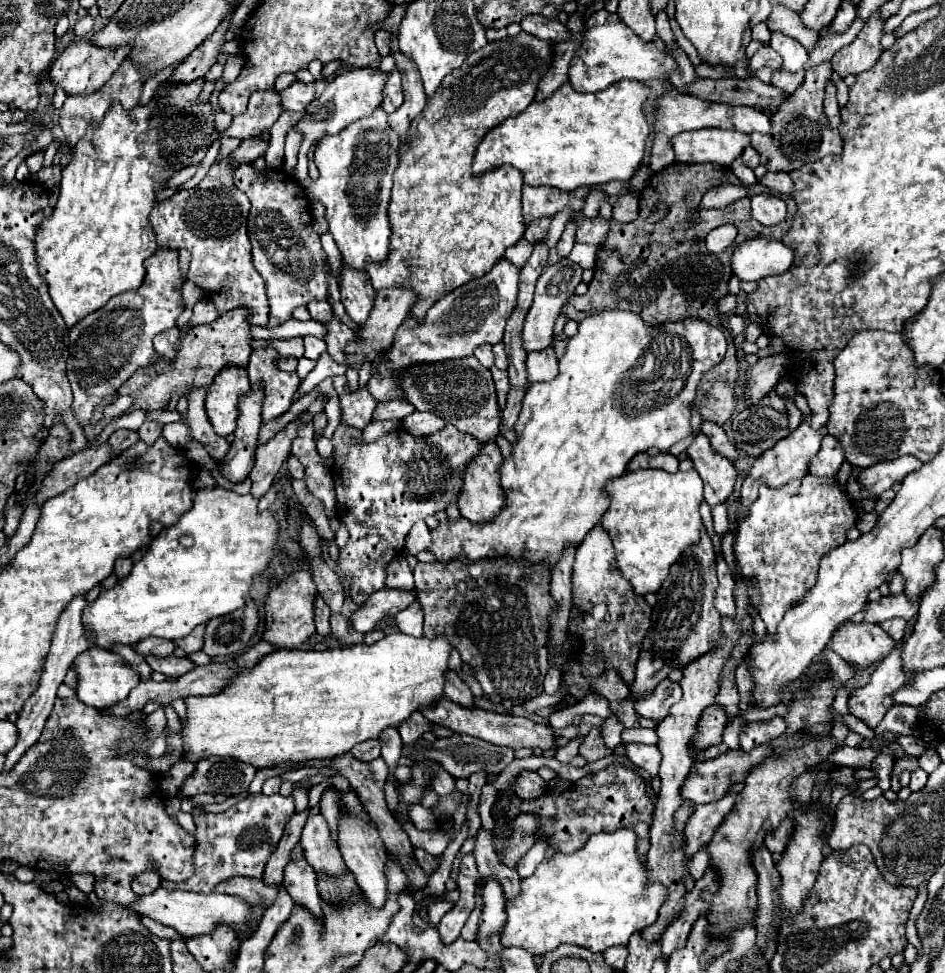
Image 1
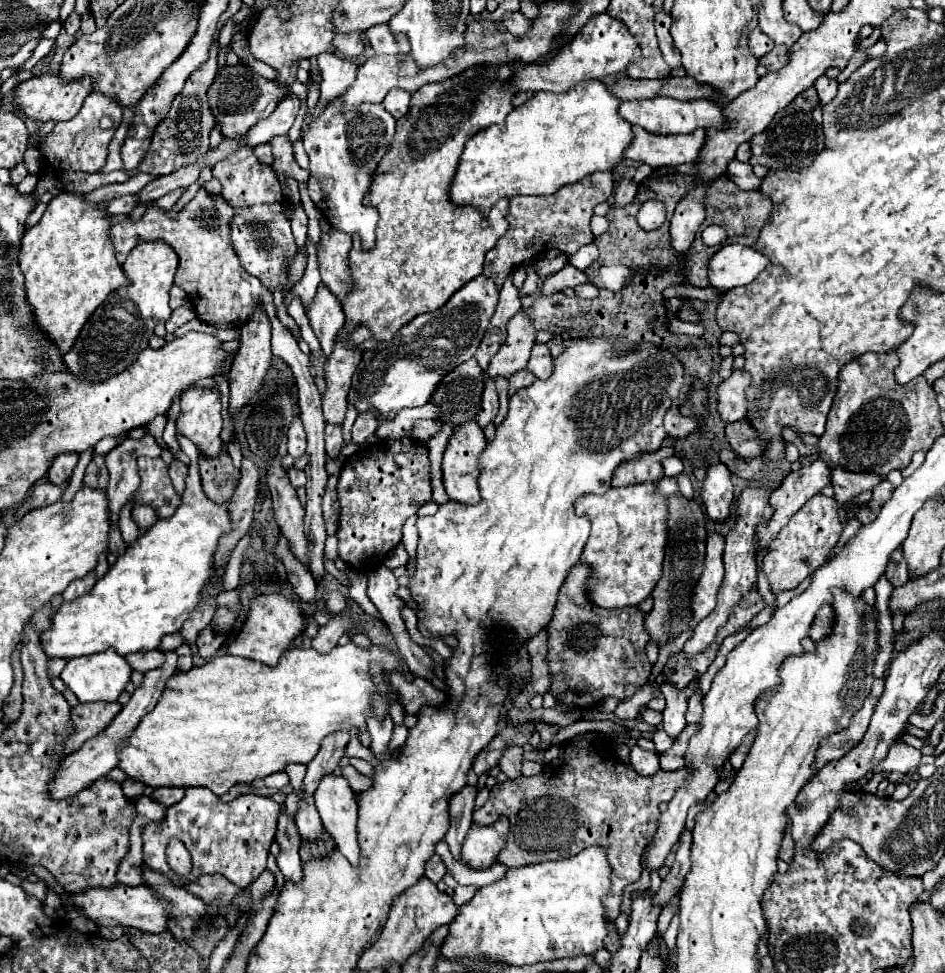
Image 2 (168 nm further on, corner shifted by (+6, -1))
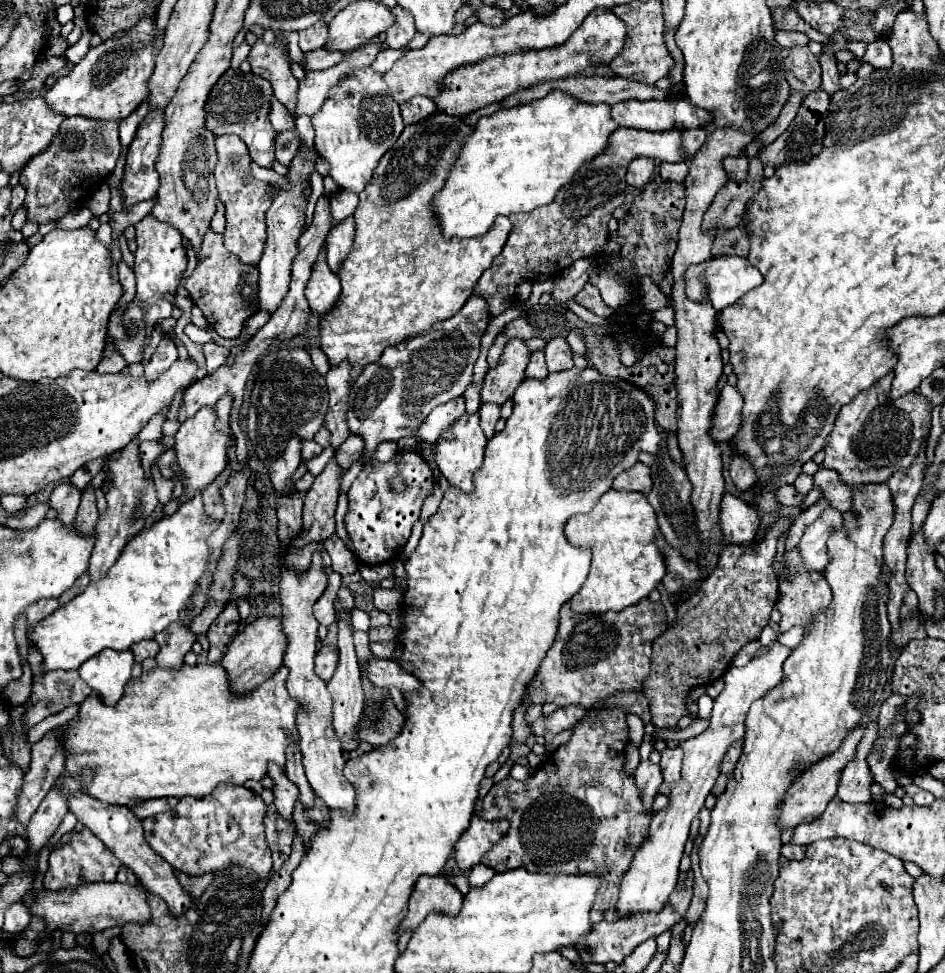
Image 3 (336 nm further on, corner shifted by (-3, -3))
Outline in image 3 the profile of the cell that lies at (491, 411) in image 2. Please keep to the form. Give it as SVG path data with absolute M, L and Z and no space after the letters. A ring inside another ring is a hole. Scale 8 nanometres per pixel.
M495 402L481 404L481 410L479 410L481 428L483 428L483 432L485 432L487 438L491 438L495 434L495 424L499 420L499 414L501 414L501 406L499 404L495 404Z

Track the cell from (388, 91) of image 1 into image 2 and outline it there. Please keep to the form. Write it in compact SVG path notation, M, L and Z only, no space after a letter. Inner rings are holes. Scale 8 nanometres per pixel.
M394 88L394 90L390 90L388 94L386 94L386 98L384 98L384 108L398 120L398 118L402 118L404 114L408 114L408 104L410 104L410 92L406 92L406 90L398 90L398 88Z

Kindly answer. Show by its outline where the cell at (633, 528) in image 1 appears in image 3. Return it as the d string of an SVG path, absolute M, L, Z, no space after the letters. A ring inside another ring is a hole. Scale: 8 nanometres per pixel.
M609 490L599 498L591 512L569 518L565 524L565 536L569 536L569 542L589 542L593 550L591 572L577 596L571 598L573 612L619 612L647 598L667 572L665 556L657 546L657 532L657 512L647 502L647 496L641 492Z

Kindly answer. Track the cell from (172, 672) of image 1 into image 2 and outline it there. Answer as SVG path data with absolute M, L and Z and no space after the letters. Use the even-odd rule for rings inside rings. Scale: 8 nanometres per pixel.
M140 650L140 652L128 654L124 658L138 672L146 672L146 670L152 670L152 668L158 668L164 664L164 654L160 650Z

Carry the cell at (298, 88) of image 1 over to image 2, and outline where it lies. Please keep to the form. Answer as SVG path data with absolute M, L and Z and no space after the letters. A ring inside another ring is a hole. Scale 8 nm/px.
M224 66L212 86L208 88L208 104L216 118L216 124L220 124L220 132L224 138L242 138L248 134L248 130L258 122L272 114L272 110L278 106L280 98L286 94L282 86L278 86L272 80L264 80L258 74L252 74L246 66Z

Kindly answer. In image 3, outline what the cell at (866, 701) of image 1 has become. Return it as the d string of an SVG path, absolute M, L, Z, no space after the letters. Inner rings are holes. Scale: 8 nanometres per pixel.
M855 728L853 732L849 732L849 736L841 742L839 750L825 756L825 760L821 760L821 764L813 764L813 768L809 768L809 772L803 772L795 782L793 782L793 792L789 792L789 796L785 796L785 808L781 812L781 828L791 826L795 828L797 824L815 820L817 816L821 816L821 812L827 808L829 800L837 794L839 788L839 778L843 774L843 768L847 766L847 762L851 762L855 758L857 746L861 742L861 738L865 736L865 728Z

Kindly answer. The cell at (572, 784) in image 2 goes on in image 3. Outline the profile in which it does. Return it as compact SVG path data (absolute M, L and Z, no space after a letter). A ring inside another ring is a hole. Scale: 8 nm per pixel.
M625 696L621 700L621 708L595 708L599 710L597 720L579 720L573 726L573 736L567 744L561 744L545 762L539 770L535 770L527 780L517 782L513 778L505 778L497 782L489 794L483 798L483 802L475 806L475 814L487 820L495 818L507 818L511 822L509 834L501 838L497 846L493 846L485 856L483 864L497 870L497 872L507 872L515 868L523 868L529 872L547 872L547 874L557 874L557 872L599 872L603 882L597 892L597 900L591 908L591 920L593 922L615 922L619 920L619 912L615 908L619 900L619 888L625 872L629 870L635 852L641 848L645 838L649 836L649 822L653 818L651 810L645 810L641 792L635 784L635 778L625 774L625 744L628 735L627 714L639 714L643 722L649 722L649 702L645 696Z

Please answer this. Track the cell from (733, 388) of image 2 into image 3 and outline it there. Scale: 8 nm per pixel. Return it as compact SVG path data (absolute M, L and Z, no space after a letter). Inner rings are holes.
M725 386L719 394L717 412L713 418L713 436L717 436L717 442L735 438L741 428L741 410L743 396L735 386Z

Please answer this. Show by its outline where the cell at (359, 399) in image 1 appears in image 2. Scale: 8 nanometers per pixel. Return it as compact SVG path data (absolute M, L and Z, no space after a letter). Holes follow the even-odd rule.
M326 426L326 456L336 460L342 450L342 428L340 426Z

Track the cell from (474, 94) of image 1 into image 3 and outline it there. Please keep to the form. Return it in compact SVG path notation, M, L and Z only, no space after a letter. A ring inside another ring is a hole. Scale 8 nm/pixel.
M437 110L435 114L405 126L397 144L381 158L373 172L373 180L359 194L359 206L353 212L355 218L355 246L345 264L341 266L341 300L333 308L329 320L321 320L321 350L335 366L341 360L353 364L351 378L355 380L365 364L377 362L387 346L393 346L413 334L427 332L433 322L447 320L461 310L461 304L473 294L473 288L481 274L491 266L493 258L501 254L509 232L511 220L497 216L487 234L475 238L445 238L441 222L433 210L435 194L445 186L449 172L455 166L457 154L465 138L473 134L473 126L465 124L467 116L455 116Z

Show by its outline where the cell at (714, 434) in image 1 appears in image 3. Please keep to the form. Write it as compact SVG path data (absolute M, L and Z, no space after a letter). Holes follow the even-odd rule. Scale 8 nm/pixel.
M791 484L781 486L781 488L775 492L775 496L777 496L779 504L783 504L783 506L793 506L793 508L797 508L797 504L801 504L801 500L803 500L803 496L799 498L797 490L795 490Z

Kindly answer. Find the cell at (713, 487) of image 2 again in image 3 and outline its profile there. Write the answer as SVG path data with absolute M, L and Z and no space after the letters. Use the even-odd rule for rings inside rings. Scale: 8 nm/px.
M727 492L721 504L721 530L723 544L743 544L753 542L759 528L759 516L741 498Z

